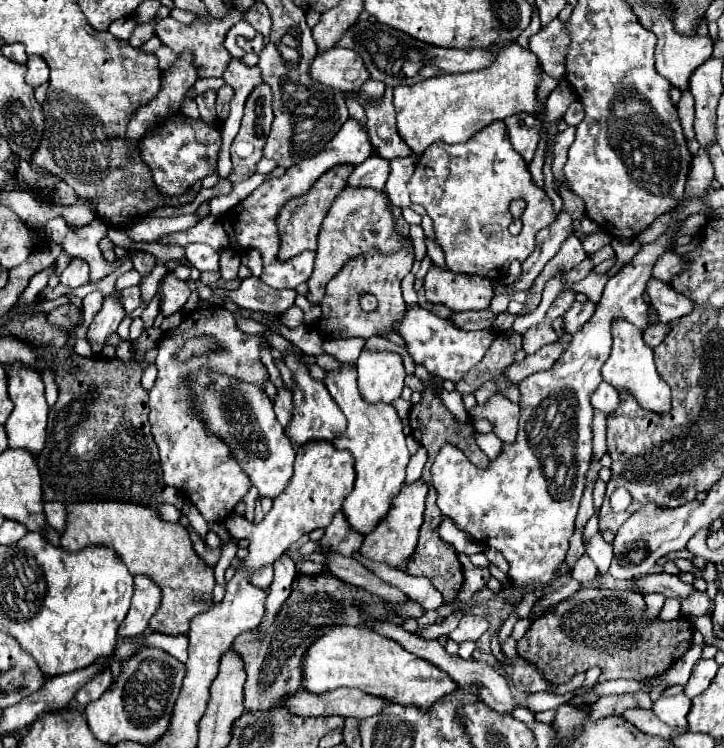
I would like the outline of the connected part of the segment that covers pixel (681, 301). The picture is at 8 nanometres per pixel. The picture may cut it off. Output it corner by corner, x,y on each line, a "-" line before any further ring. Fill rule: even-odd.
650,280
646,292
650,294
650,304
658,312
658,322
672,322
694,310
690,298
678,294
670,284
664,284
660,280

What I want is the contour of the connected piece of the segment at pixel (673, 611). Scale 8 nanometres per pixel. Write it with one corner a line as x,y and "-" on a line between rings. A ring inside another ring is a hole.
666,598
664,608
660,612
660,618
662,620
672,620
676,616
680,616
680,598

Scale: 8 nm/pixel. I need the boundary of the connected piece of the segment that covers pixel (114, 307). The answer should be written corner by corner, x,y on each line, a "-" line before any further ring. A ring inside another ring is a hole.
114,290
112,294
104,296
104,304
102,304
102,310
96,314
94,322
90,324
88,328
88,334
86,334
86,340
90,344
100,344
100,346
106,346
106,340
110,334
116,332
118,324
122,322
124,318
124,308
118,300
118,290

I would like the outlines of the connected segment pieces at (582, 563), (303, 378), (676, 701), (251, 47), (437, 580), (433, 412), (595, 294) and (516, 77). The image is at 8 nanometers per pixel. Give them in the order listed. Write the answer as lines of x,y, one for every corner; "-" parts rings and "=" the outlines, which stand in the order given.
584,552
584,554
580,556
580,560
576,562
574,570
572,570
572,578
574,578
576,582
580,582
580,584
586,584
586,582
594,580
596,574
598,574
598,570
596,570
594,562
592,562
590,556
=
296,354
286,356
284,362
294,372
294,390
292,390
292,394
294,394
294,418
288,426
288,438
296,446
302,446
310,440
334,440
334,436
338,436
338,432
346,430
346,418
342,416
340,408
332,400
330,392
326,392
326,386
322,382
316,382
310,378
306,366
300,364
300,358
=
676,694
672,698
658,698
652,710
670,728
676,728
680,732
688,730
686,714
690,712
690,700
684,694
=
257,34
254,39
247,41
246,43
238,43
238,45
246,52
246,53
255,53
259,54
263,48
263,36
=
422,478
426,484
428,484
428,496
426,496
426,512
424,512
424,524
420,528
420,540
418,540
418,550
410,562
410,566
406,568
408,574
416,574
416,576
426,576
434,588
438,588
438,592
444,596
444,604
446,606
452,606
458,598
458,592
462,588
462,564
458,560
458,552
454,550
452,544
444,542
438,534
438,528
440,528
440,522
442,522
442,512
438,512
438,506
436,506
436,492
434,488
430,486
430,480
=
432,376
430,382
422,382
424,384
424,390
422,390
422,398
418,404
412,406
410,410
410,426
412,426
412,436
426,448
428,452
428,462
432,464
434,462
434,456
436,452
440,450
438,446
442,446
444,442
452,442
456,444
466,456
470,462
474,462
478,468
488,468
490,460
488,456
478,448
476,440
474,440
474,426
472,426
472,420
468,420
466,424
458,422
456,416
442,404
440,400
440,390
442,390
442,378
438,376
=
594,270
590,271
586,278
576,283
574,290
576,293
583,293
587,296
592,302
598,304
598,300
601,298
601,294
606,286
606,282
612,278
610,271
605,272
604,274
597,274
=
510,44
502,48
496,60
484,70
442,74
422,80
414,86
398,86
394,88
398,134
412,148
412,152
420,156
430,144
466,142
490,122
504,120
506,116
518,114
520,110
534,114
538,110
538,68
540,62
536,54
520,48
518,44

